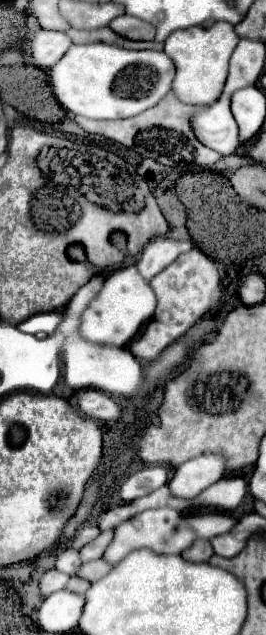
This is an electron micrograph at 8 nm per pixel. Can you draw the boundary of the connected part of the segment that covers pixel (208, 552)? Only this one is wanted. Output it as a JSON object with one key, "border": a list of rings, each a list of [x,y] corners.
{"border":[[[194,541],[184,553],[182,557],[186,557],[188,561],[208,561],[212,557],[212,545],[210,541]]]}

